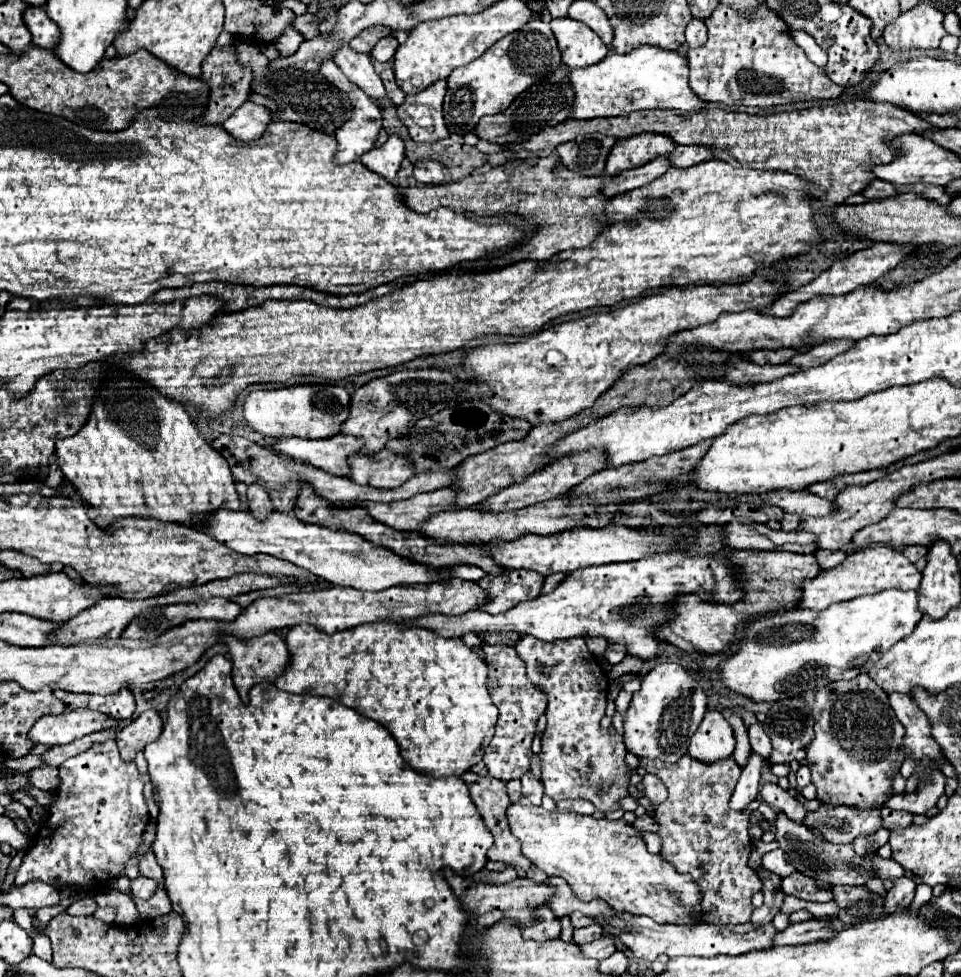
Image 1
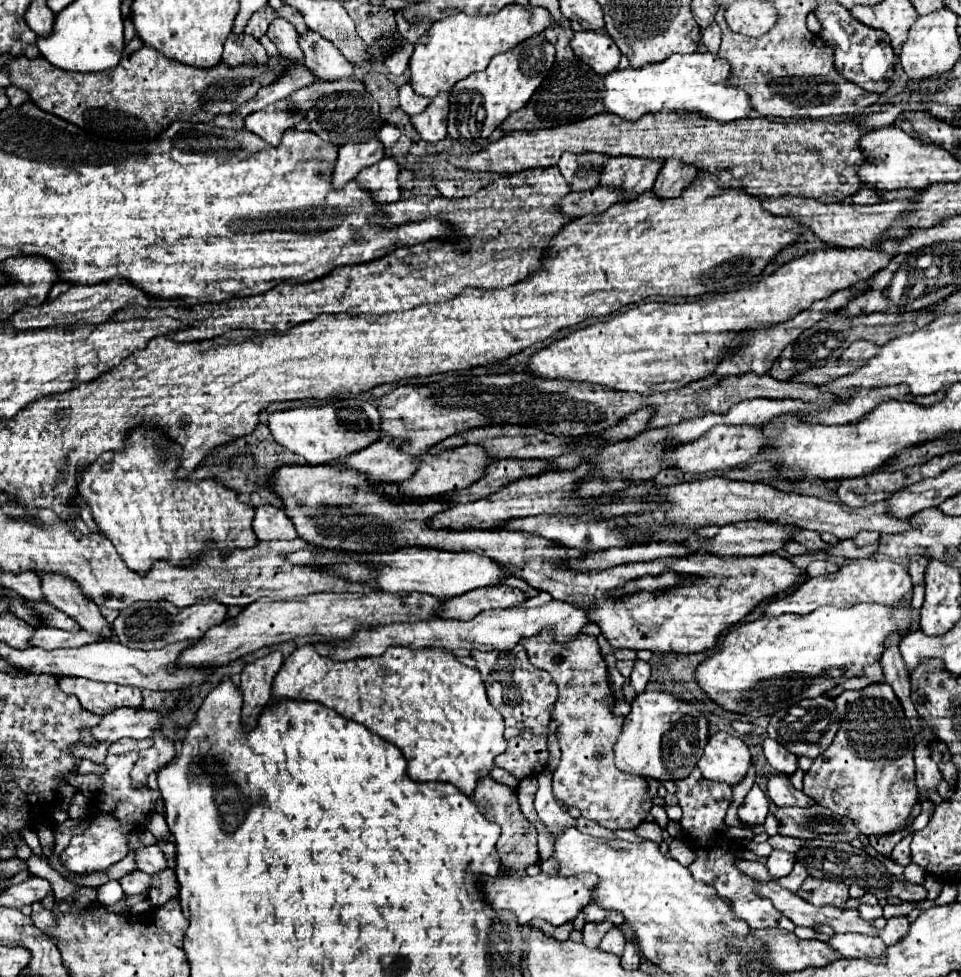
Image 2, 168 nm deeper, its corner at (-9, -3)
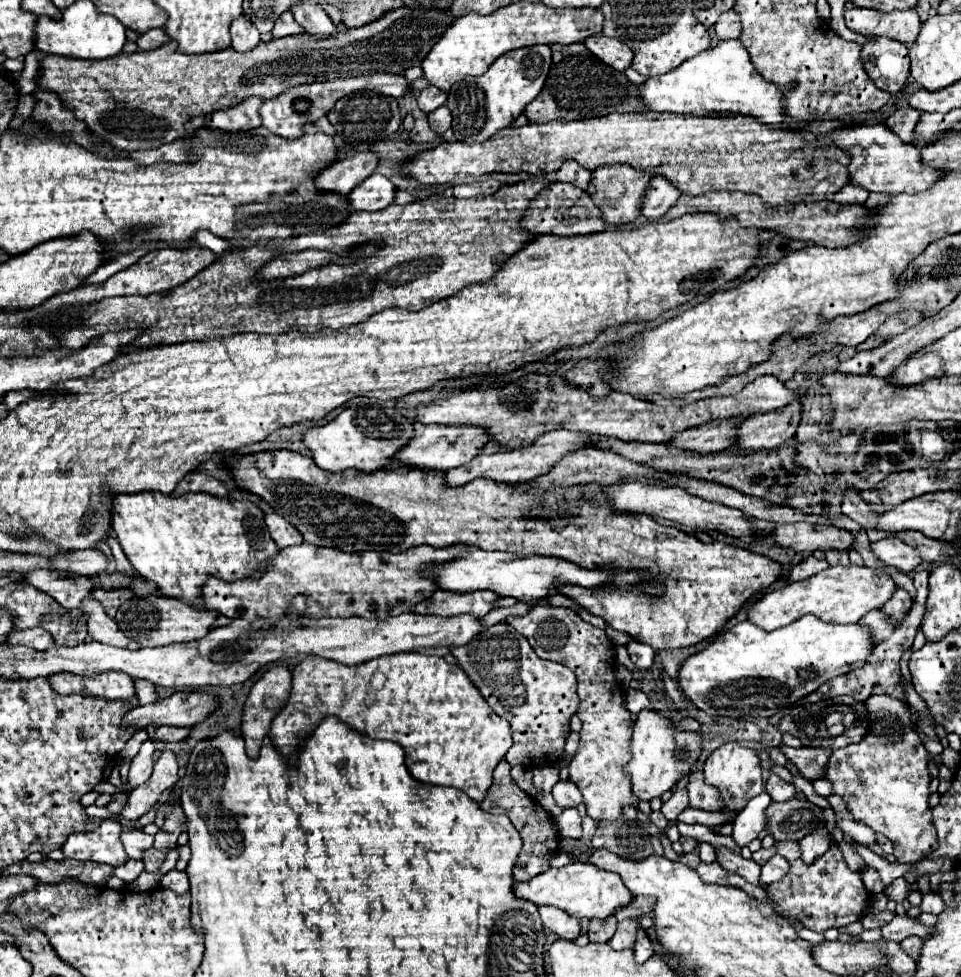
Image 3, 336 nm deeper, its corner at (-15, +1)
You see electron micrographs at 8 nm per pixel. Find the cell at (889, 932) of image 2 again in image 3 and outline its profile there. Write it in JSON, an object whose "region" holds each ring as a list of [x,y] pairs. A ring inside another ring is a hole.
{"region":[[[906,937],[906,939],[900,941],[900,945],[902,945],[902,949],[904,949],[912,959],[918,955],[918,951],[920,951],[920,947],[922,947],[920,937]]]}

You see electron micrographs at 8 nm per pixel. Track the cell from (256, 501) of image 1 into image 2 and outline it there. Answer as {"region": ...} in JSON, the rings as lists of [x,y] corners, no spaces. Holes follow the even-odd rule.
{"region":[[[264,505],[256,509],[254,517],[254,533],[260,541],[272,541],[272,539],[296,539],[296,529],[294,523],[284,515],[282,509]]]}

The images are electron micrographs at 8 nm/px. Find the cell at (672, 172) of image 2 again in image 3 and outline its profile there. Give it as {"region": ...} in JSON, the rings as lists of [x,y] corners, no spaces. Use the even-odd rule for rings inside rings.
{"region":[[[654,175],[642,203],[642,215],[648,219],[660,219],[660,215],[664,215],[680,195],[682,191],[676,189],[674,183],[668,183],[662,175]]]}

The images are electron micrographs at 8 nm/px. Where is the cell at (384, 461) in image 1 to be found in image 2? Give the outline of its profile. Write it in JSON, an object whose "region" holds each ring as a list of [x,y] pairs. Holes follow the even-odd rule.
{"region":[[[464,445],[458,449],[442,451],[436,457],[430,453],[424,453],[420,457],[422,457],[422,463],[420,463],[418,471],[408,481],[398,483],[398,487],[404,495],[438,497],[438,495],[468,487],[472,481],[478,481],[478,475],[482,475],[482,471],[486,471],[486,467],[490,463],[490,455],[486,455],[486,451],[482,451],[482,447],[474,447],[474,445]]]}

